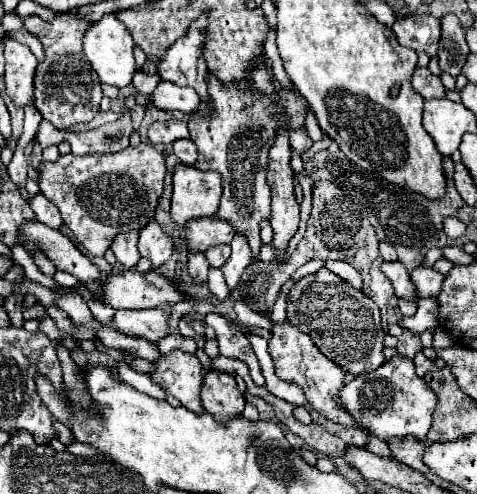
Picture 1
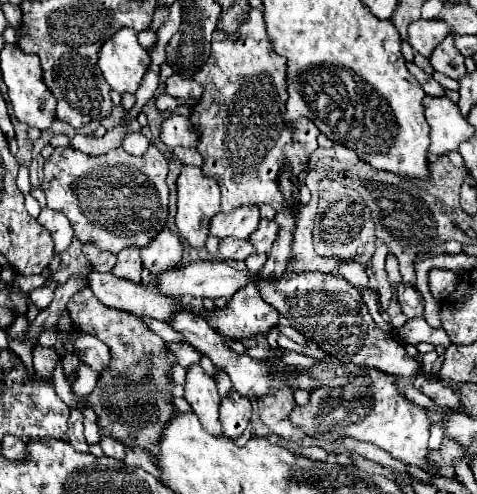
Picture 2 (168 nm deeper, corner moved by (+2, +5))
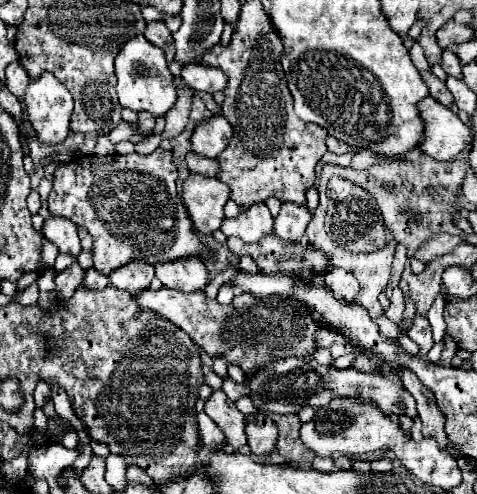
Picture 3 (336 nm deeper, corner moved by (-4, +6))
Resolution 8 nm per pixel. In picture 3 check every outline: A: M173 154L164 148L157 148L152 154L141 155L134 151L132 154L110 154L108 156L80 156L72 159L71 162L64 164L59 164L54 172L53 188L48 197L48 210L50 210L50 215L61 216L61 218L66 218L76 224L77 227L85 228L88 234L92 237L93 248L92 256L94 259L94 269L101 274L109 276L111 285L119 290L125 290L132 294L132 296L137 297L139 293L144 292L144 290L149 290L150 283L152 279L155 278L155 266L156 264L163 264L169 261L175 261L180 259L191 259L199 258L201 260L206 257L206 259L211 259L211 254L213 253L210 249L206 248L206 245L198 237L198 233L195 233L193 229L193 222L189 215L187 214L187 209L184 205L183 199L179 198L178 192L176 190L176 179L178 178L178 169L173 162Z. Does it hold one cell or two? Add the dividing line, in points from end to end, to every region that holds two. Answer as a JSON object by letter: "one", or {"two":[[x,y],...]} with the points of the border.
{"A":{"two":[[154,267],[142,260],[132,260],[114,269],[108,275]]}}

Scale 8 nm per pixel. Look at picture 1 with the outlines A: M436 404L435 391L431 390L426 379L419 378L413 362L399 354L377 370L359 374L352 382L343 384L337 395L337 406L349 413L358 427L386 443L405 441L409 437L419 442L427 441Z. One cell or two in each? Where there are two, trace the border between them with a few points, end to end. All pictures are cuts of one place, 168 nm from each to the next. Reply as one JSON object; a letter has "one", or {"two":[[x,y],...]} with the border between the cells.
{"A":"one"}

